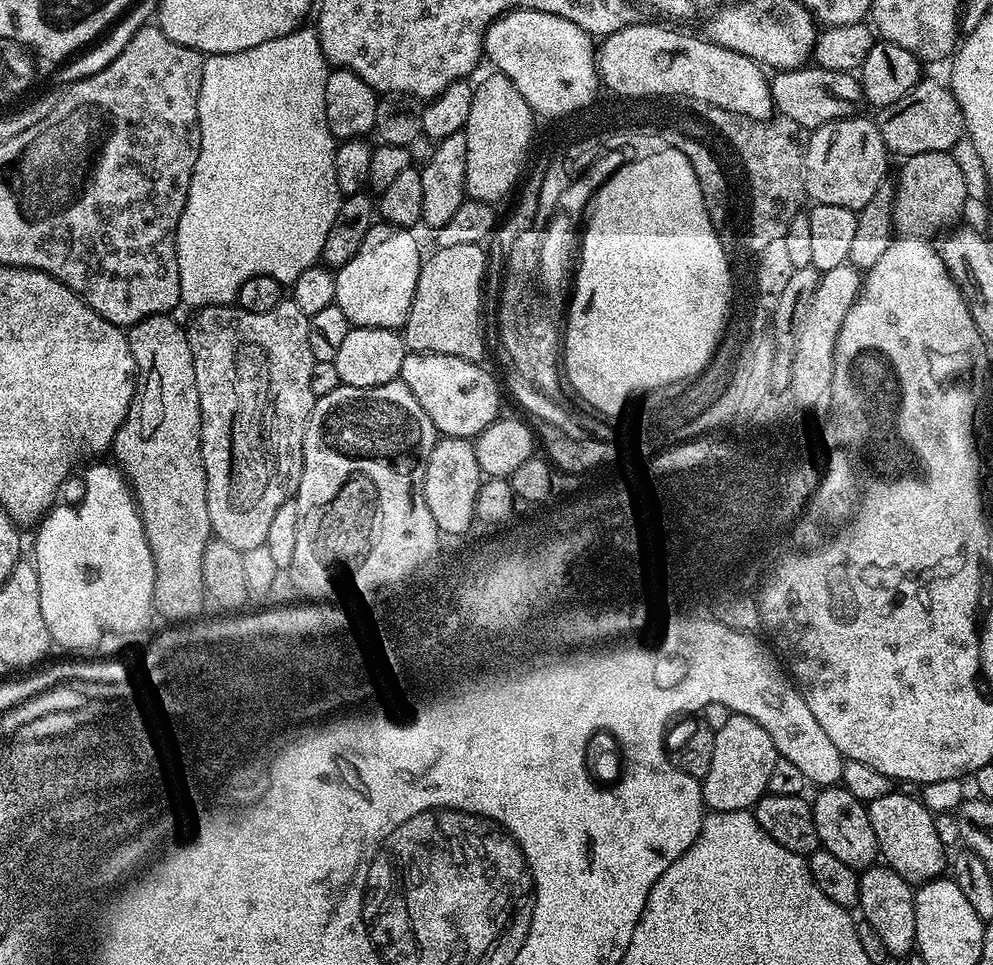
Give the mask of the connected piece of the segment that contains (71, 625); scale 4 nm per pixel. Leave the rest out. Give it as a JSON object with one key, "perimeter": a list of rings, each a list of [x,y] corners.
{"perimeter":[[[112,462],[94,465],[84,476],[84,497],[81,498],[80,504],[57,503],[39,521],[36,530],[36,558],[34,557],[34,565],[37,570],[38,585],[41,591],[42,615],[46,620],[46,627],[52,639],[52,644],[56,648],[65,648],[68,651],[65,653],[75,654],[77,657],[96,656],[95,658],[112,658],[120,654],[123,648],[132,648],[135,644],[143,645],[149,635],[148,627],[152,624],[152,616],[154,617],[154,605],[152,603],[154,598],[154,558],[150,554],[150,546],[146,542],[146,530],[142,526],[140,511],[136,508],[136,499],[132,497],[132,490],[128,487],[128,482],[124,479],[124,474],[119,467]]]}

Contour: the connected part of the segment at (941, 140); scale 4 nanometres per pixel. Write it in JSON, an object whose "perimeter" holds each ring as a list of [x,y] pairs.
{"perimeter":[[[921,78],[910,94],[879,109],[874,119],[889,153],[896,155],[897,152],[900,158],[927,152],[951,152],[952,147],[966,136],[962,106],[958,106],[958,98],[954,98],[951,87],[940,80]]]}

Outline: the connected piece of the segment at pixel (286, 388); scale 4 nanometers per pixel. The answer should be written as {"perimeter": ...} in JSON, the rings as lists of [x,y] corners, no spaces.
{"perimeter":[[[290,298],[281,300],[278,306],[274,306],[274,310],[262,310],[262,314],[254,314],[250,310],[239,306],[229,306],[227,304],[215,304],[209,308],[199,309],[195,313],[196,316],[189,324],[186,324],[188,341],[190,342],[190,354],[194,358],[194,382],[198,382],[198,402],[200,403],[200,445],[202,446],[202,466],[206,470],[206,510],[210,510],[210,526],[212,527],[212,535],[217,540],[227,542],[228,545],[234,546],[234,550],[245,552],[246,550],[254,550],[255,548],[264,547],[266,542],[266,534],[270,530],[270,521],[274,518],[274,514],[278,511],[278,506],[282,506],[288,500],[293,499],[298,490],[298,482],[302,478],[302,442],[306,434],[306,426],[308,425],[308,416],[312,412],[313,406],[316,405],[317,396],[314,390],[310,390],[310,370],[313,366],[312,355],[310,354],[310,330],[308,329],[308,316],[302,314],[302,310],[298,310],[298,306]]]}

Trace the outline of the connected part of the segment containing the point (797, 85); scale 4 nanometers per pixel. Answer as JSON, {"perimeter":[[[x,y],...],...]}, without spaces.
{"perimeter":[[[819,66],[786,68],[777,71],[771,77],[770,83],[773,109],[779,115],[798,122],[798,125],[807,130],[822,126],[826,122],[857,115],[859,108],[856,107],[864,100],[862,86],[853,73],[826,70]]]}

